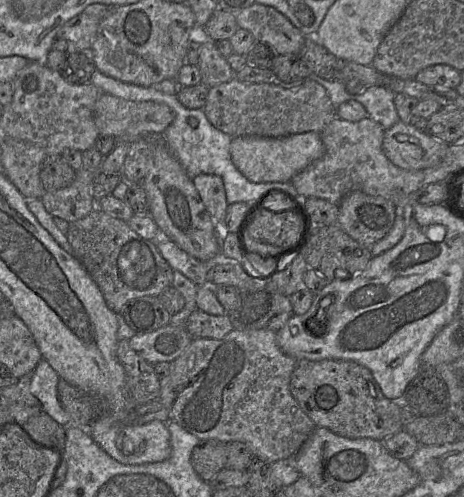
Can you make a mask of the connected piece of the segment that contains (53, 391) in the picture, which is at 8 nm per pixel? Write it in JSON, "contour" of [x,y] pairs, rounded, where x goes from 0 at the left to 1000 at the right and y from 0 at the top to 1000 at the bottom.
{"contour":[[[97,722],[82,728],[71,748],[41,761],[41,769],[63,773],[63,787],[86,807],[93,829],[131,857],[153,857],[151,837],[125,805],[127,755]]]}

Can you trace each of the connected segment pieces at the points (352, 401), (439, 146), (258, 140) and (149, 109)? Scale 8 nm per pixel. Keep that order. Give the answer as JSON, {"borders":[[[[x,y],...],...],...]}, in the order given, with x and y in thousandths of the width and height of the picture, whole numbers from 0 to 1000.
{"borders":[[[[722,722],[644,724],[627,753],[625,787],[681,859],[705,861],[726,875],[748,881],[802,881],[828,887],[871,863],[862,837],[866,809],[832,801],[800,746],[763,726]]],[[[862,241],[830,262],[823,300],[853,334],[907,342],[942,332],[959,314],[966,292]]],[[[657,266],[616,276],[502,276],[496,312],[506,336],[541,366],[625,366],[668,328],[696,314],[700,306],[690,268]]],[[[220,187],[203,213],[203,239],[213,270],[289,274],[308,266],[351,268],[377,239],[377,225],[358,209],[330,203],[280,203]]]]}

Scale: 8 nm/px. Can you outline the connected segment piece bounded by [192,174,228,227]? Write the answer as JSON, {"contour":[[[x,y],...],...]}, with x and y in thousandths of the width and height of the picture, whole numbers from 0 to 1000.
{"contour":[[[431,350],[414,362],[444,421],[472,457],[483,447],[491,416],[478,358],[463,350]]]}

